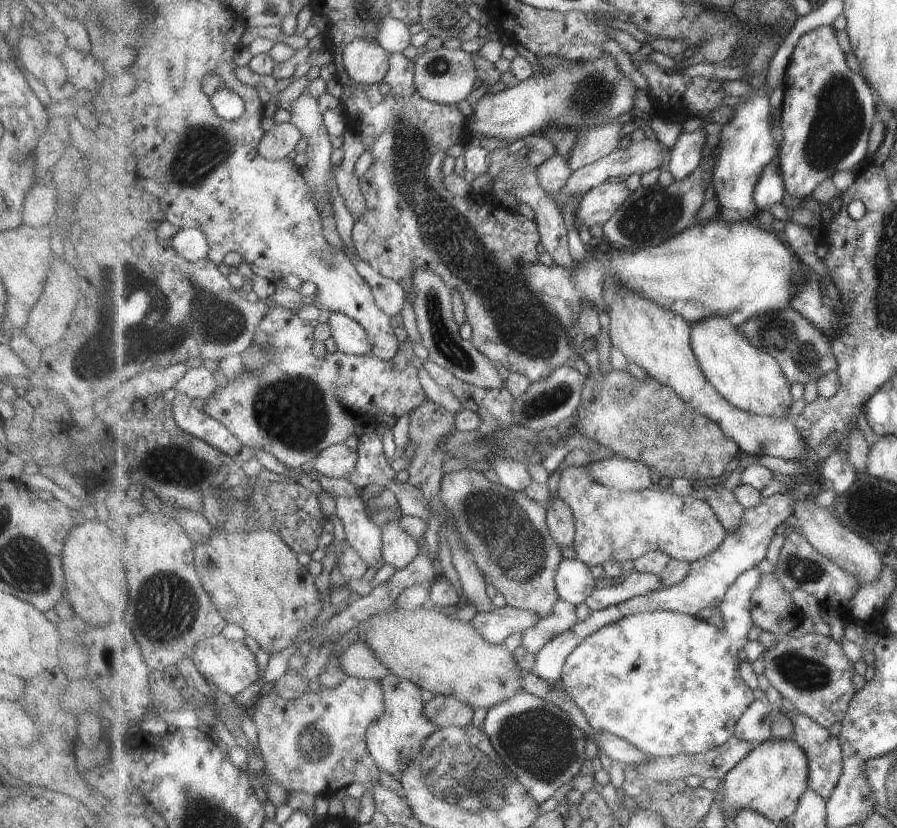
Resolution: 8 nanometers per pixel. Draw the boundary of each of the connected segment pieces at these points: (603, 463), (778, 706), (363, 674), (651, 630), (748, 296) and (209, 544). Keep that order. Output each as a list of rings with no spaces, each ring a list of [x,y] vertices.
[[[615,456],[585,466],[599,483],[619,491],[637,491],[652,488],[655,480],[645,463]]]
[[[770,686],[766,693],[767,702],[773,706],[773,716],[775,714],[786,715],[792,721],[794,727],[794,738],[792,740],[799,744],[809,762],[810,788],[819,792],[828,800],[834,794],[844,770],[844,753],[840,738],[833,736],[826,727],[823,727],[821,723],[816,722],[813,718],[799,713],[795,708],[789,710],[787,706],[783,706],[785,696],[781,695],[777,688]]]
[[[362,641],[346,643],[338,660],[345,677],[353,679],[383,679],[391,675],[390,669]]]
[[[762,565],[755,569],[745,572],[739,579],[731,586],[731,589],[727,592],[726,598],[722,605],[724,616],[724,629],[720,630],[717,627],[713,627],[710,623],[699,619],[697,616],[685,615],[682,613],[675,613],[670,611],[646,611],[637,615],[623,618],[618,622],[613,622],[608,626],[605,626],[602,630],[599,630],[596,634],[593,634],[590,638],[587,638],[585,642],[577,648],[567,660],[564,667],[564,675],[562,676],[562,682],[564,689],[571,696],[571,699],[575,701],[578,708],[583,712],[587,718],[593,732],[609,732],[614,736],[623,738],[628,742],[634,743],[641,750],[647,752],[653,757],[675,757],[684,753],[691,755],[697,755],[712,749],[717,746],[726,744],[736,734],[736,729],[739,720],[743,717],[743,714],[747,711],[747,708],[756,702],[755,692],[741,680],[737,668],[739,668],[739,662],[743,657],[743,651],[750,642],[751,628],[754,628],[754,616],[752,615],[752,597],[753,594],[760,588],[762,581],[766,578],[770,569],[768,567],[762,567]]]
[[[714,218],[708,220],[706,223],[697,223],[694,226],[688,227],[685,231],[677,234],[673,239],[670,239],[664,244],[658,245],[657,247],[647,248],[643,251],[634,252],[623,252],[620,250],[610,250],[609,252],[593,252],[591,255],[588,252],[585,261],[581,265],[577,265],[575,269],[565,269],[563,266],[552,264],[550,268],[543,266],[540,262],[537,265],[527,265],[524,263],[522,265],[522,273],[526,276],[528,283],[530,284],[530,289],[538,296],[538,299],[546,306],[546,309],[555,315],[567,328],[574,326],[573,331],[577,331],[577,324],[580,314],[580,303],[587,299],[591,301],[596,307],[604,308],[604,281],[609,275],[617,277],[622,285],[627,285],[630,289],[637,291],[641,295],[645,295],[646,298],[653,299],[660,306],[666,307],[668,310],[673,310],[676,314],[682,315],[691,325],[697,323],[704,318],[708,318],[714,315],[719,317],[726,317],[732,320],[733,323],[737,323],[739,327],[745,325],[751,320],[757,319],[758,317],[766,316],[771,312],[781,311],[792,306],[792,299],[796,296],[798,289],[806,284],[806,281],[810,278],[815,278],[815,274],[812,272],[811,268],[803,262],[800,254],[790,245],[785,242],[784,238],[767,232],[763,228],[758,228],[753,226],[748,221],[718,221]]]
[[[266,529],[249,530],[246,534],[213,532],[207,541],[194,546],[194,562],[201,576],[204,590],[209,594],[213,605],[229,623],[241,626],[247,635],[253,638],[261,648],[279,653],[292,648],[297,634],[313,626],[317,616],[323,610],[322,595],[317,590],[315,576],[301,566],[297,552],[284,541],[277,531]]]

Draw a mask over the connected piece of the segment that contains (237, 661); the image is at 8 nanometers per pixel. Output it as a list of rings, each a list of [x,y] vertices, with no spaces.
[[[223,634],[213,637],[207,635],[204,640],[197,643],[192,661],[209,684],[224,690],[231,696],[247,690],[251,684],[257,683],[257,680],[261,681],[255,654],[242,641],[227,639]]]

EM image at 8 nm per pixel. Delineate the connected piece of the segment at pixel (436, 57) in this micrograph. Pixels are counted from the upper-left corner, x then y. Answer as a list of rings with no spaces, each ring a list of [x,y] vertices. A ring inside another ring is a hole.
[[[441,47],[438,50],[424,52],[415,58],[415,87],[427,101],[441,105],[462,106],[475,90],[478,79],[476,56],[463,50],[449,50]]]

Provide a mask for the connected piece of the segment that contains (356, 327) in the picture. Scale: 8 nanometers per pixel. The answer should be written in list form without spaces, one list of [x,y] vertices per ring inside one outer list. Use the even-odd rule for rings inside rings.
[[[333,312],[328,323],[331,326],[332,338],[337,345],[338,351],[356,356],[371,357],[373,355],[369,334],[352,317]]]

